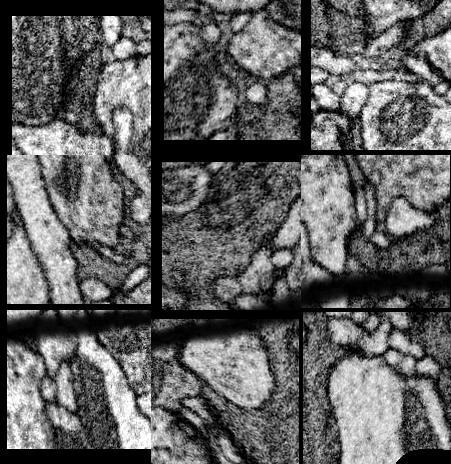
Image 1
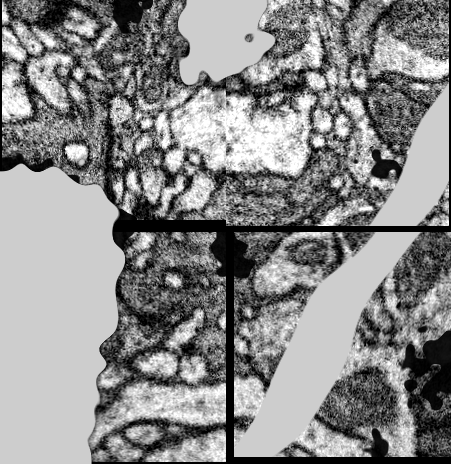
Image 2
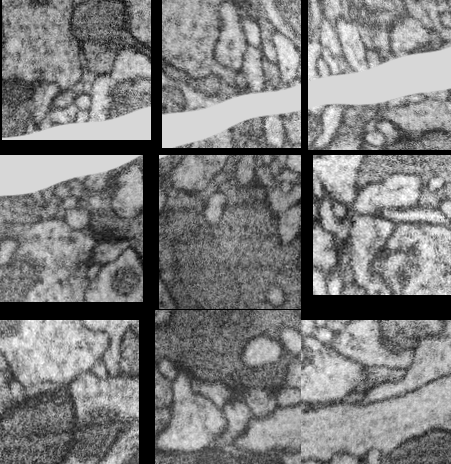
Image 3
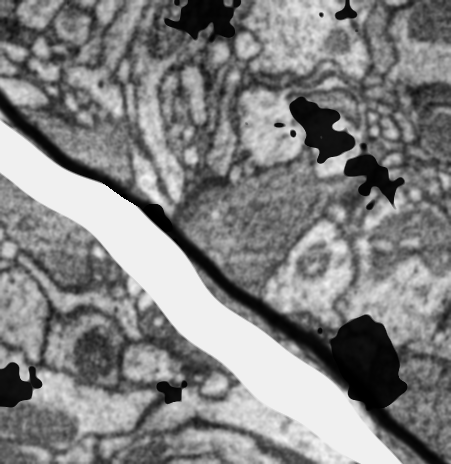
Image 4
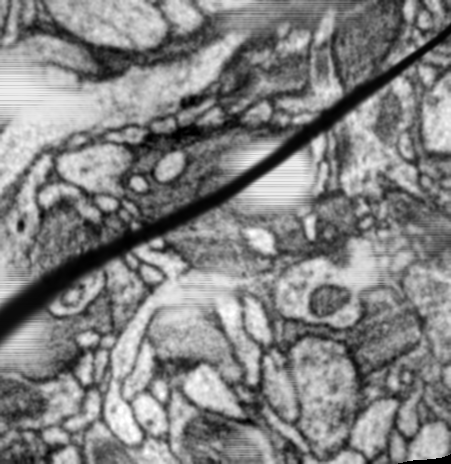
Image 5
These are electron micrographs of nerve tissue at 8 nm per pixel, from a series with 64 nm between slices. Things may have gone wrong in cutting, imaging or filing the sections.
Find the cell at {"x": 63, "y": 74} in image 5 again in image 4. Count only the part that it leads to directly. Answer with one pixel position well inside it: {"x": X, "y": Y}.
{"x": 86, "y": 452}

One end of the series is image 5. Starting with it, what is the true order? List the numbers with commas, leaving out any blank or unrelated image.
5, 3, 4, 2, 1

